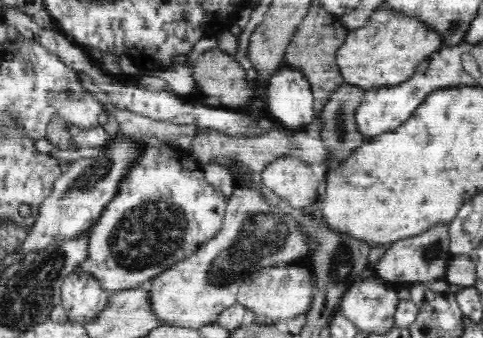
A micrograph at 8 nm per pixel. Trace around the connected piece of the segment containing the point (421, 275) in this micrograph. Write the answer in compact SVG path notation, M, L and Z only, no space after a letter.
M440 223L424 233L391 243L374 269L377 277L398 287L402 286L404 281L432 281L435 278L445 278L447 264L453 257L449 250L449 225Z

